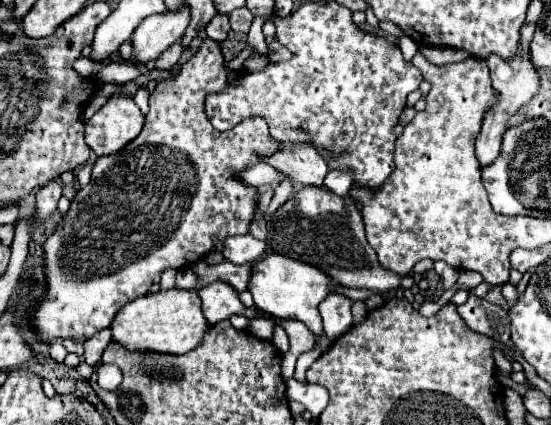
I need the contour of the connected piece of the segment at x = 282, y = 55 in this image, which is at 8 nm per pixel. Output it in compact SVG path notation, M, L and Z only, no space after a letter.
M276 39L269 45L268 58L270 61L286 61L292 58L292 53Z

